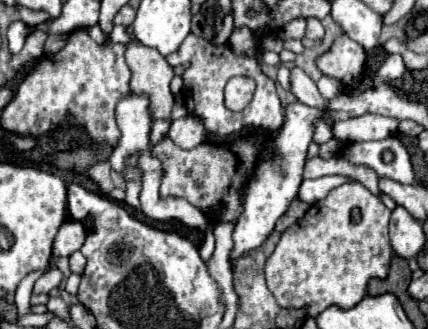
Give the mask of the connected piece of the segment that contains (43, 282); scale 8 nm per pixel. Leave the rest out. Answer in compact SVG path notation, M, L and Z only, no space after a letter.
M50 268L46 274L42 274L42 276L36 280L36 284L34 284L34 294L38 294L38 292L48 294L48 292L50 292L52 288L56 288L60 282L62 282L62 272L60 272L58 268Z

